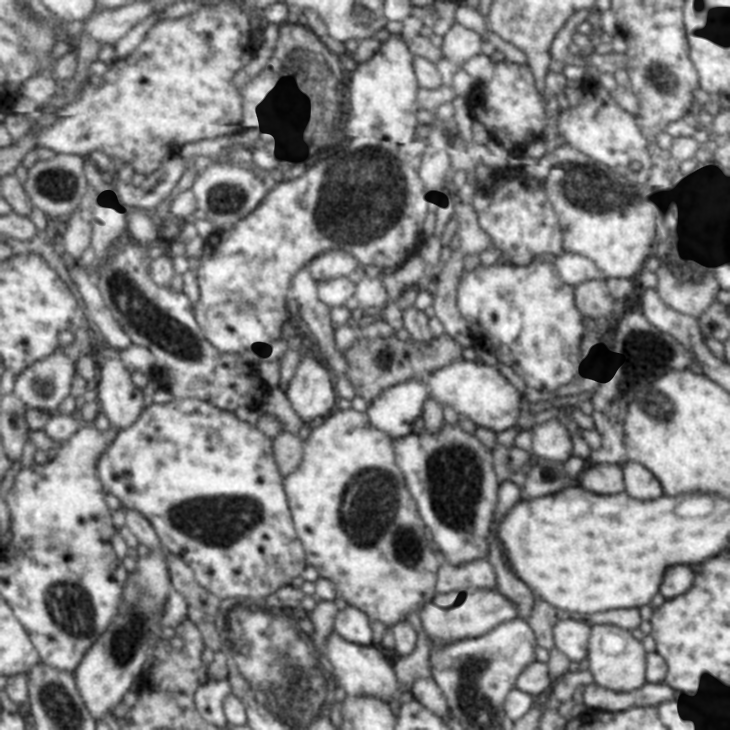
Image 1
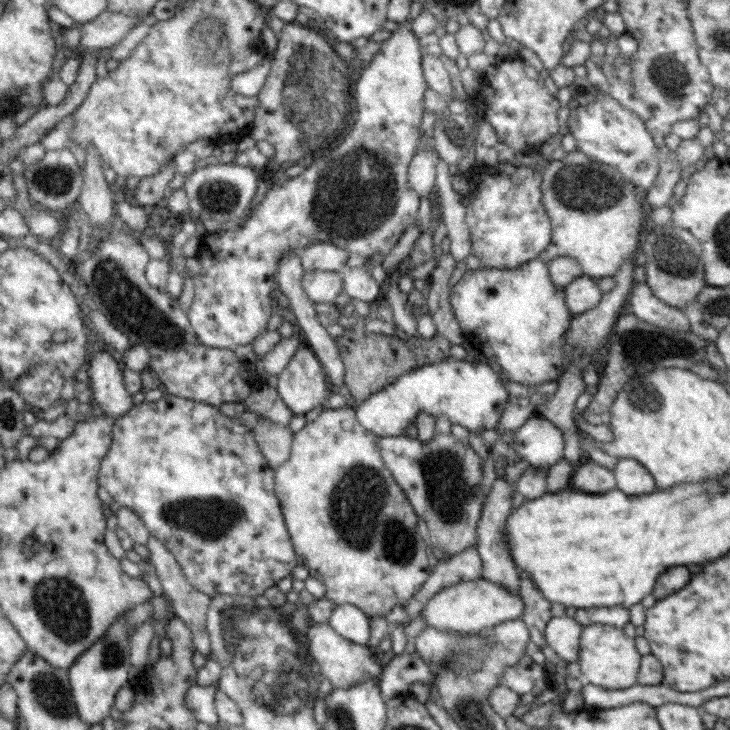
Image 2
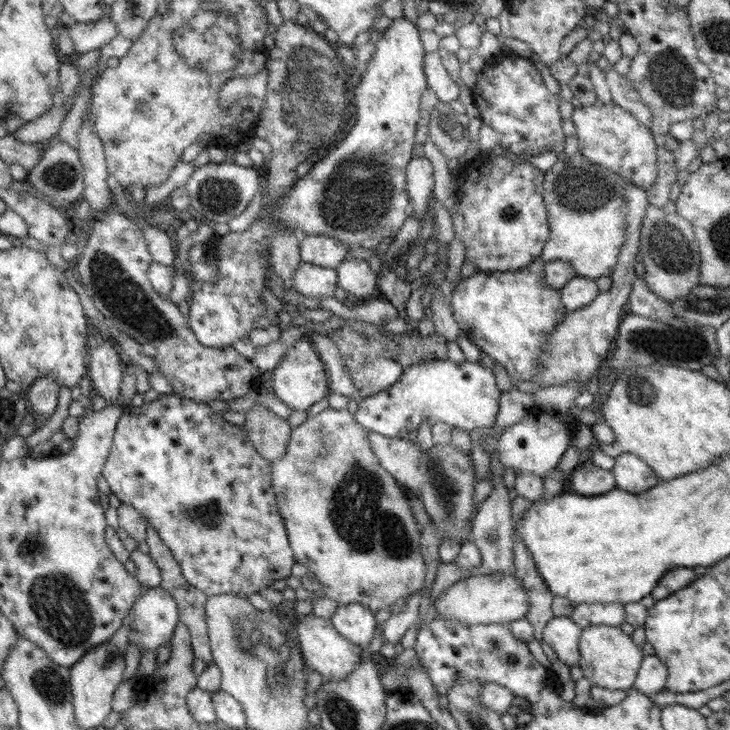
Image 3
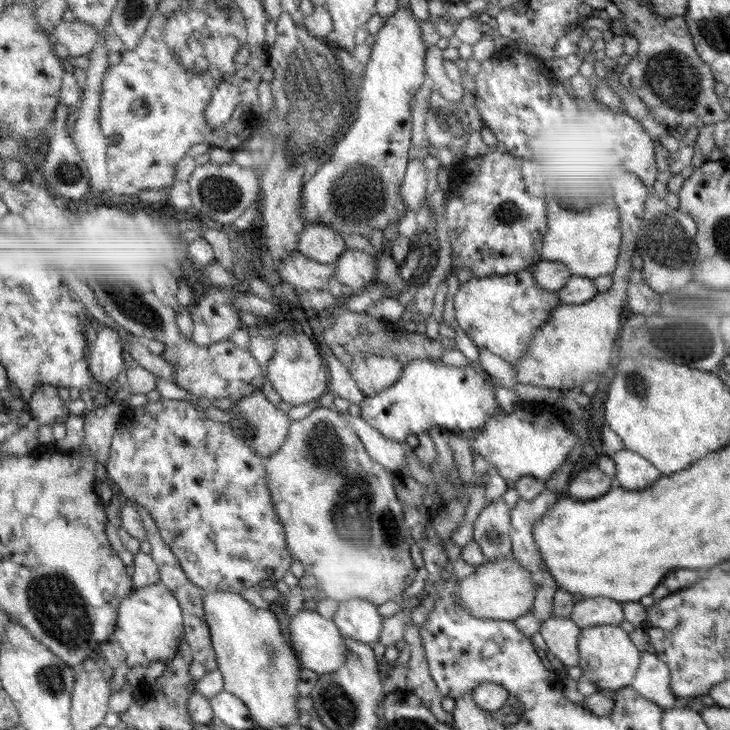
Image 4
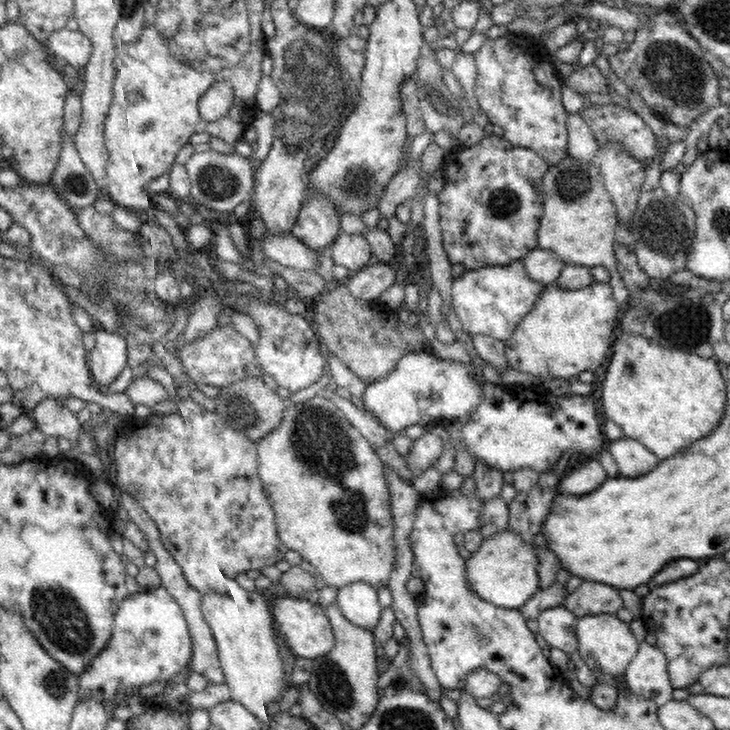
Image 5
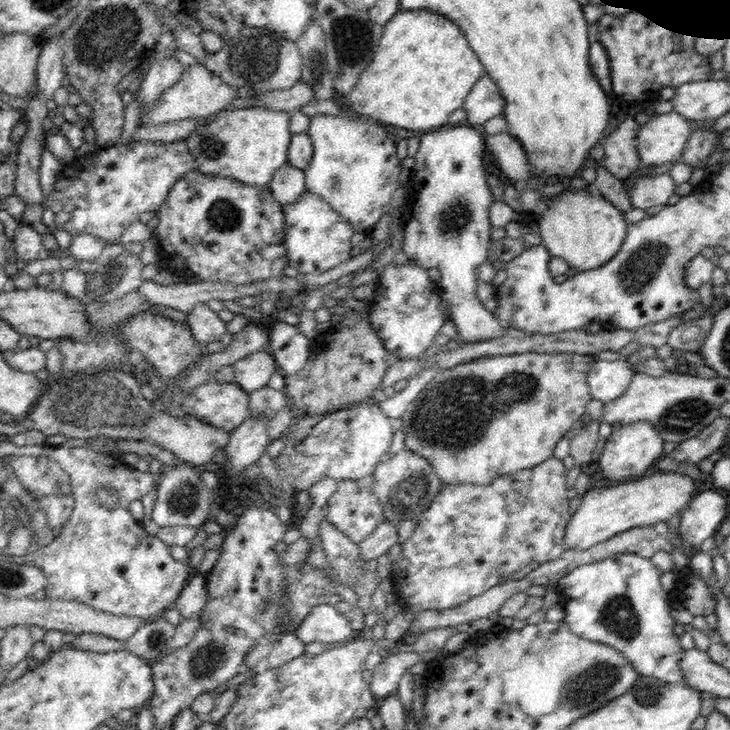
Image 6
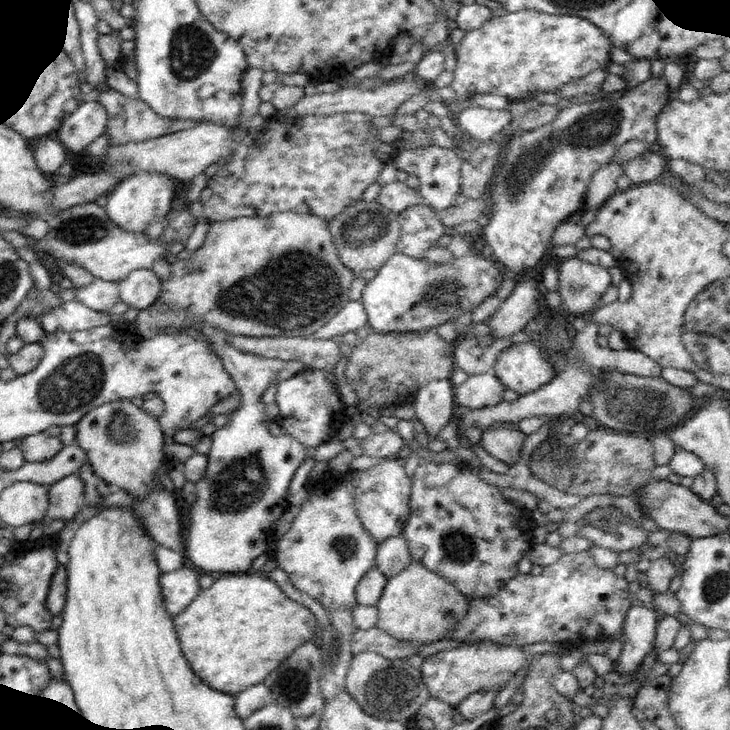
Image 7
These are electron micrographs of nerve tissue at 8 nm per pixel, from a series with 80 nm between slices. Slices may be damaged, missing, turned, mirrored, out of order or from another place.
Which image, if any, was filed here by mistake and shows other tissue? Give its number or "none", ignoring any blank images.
none

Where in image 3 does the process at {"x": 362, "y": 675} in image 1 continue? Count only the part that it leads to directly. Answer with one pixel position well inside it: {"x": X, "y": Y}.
{"x": 324, "y": 650}

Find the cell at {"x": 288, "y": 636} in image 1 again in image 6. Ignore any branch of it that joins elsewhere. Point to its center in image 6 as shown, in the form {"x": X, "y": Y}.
{"x": 655, "y": 497}

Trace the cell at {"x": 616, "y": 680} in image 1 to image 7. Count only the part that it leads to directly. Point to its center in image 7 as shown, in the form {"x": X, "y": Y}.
{"x": 17, "y": 505}

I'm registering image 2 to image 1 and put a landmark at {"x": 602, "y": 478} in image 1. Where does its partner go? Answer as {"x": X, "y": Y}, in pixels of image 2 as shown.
{"x": 595, "y": 477}

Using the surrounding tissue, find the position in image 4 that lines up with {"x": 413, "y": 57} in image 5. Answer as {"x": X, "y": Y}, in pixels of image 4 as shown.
{"x": 416, "y": 67}

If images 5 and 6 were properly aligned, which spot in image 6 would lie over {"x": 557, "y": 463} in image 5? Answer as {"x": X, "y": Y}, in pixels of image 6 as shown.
{"x": 485, "y": 177}

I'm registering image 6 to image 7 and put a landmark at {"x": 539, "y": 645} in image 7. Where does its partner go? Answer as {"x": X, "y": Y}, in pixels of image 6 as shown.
{"x": 120, "y": 144}

